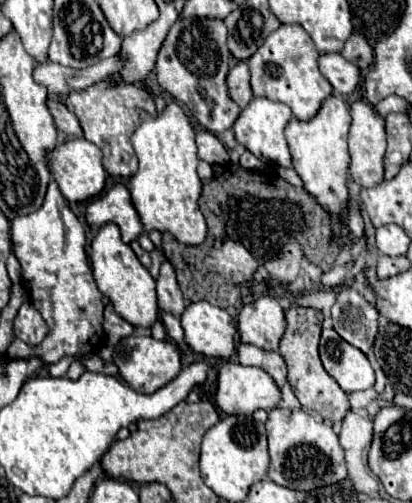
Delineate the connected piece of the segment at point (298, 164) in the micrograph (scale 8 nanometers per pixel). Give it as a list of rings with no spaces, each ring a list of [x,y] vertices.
[[[331,93],[319,107],[317,115],[311,117],[309,121],[299,121],[291,119],[285,127],[285,137],[289,143],[289,151],[293,157],[293,169],[299,173],[299,177],[305,183],[305,189],[315,195],[315,199],[331,211],[335,229],[339,229],[339,219],[343,217],[345,209],[343,203],[349,199],[349,189],[347,189],[347,175],[349,175],[349,151],[347,151],[347,133],[351,125],[351,115],[347,101]]]

